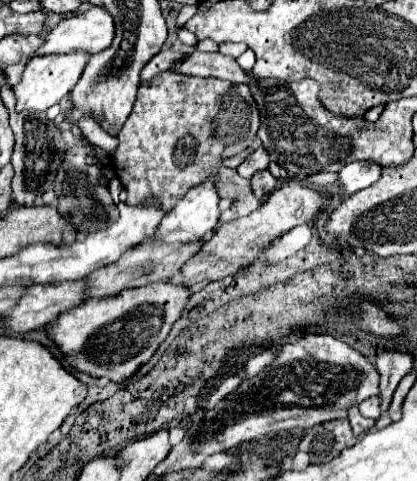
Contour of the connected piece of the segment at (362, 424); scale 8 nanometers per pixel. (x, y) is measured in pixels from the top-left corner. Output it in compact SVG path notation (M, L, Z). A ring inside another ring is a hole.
M352 404L352 406L350 406L348 420L350 420L350 426L352 426L352 430L354 430L354 436L360 436L362 432L368 432L368 430L374 428L374 420L360 416L360 412L358 412L358 404Z

